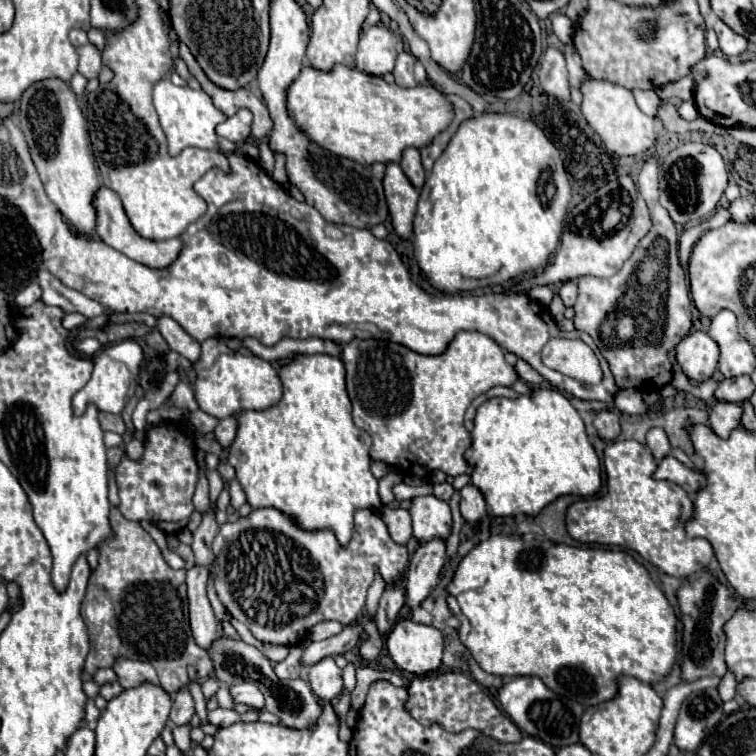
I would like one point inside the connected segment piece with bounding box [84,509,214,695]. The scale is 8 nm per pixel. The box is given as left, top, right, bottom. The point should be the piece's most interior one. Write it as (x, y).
(151, 623)

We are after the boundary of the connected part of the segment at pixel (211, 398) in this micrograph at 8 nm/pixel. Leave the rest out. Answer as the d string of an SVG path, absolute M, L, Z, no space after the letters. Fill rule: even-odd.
M212 337L202 343L202 357L198 363L194 363L194 369L198 371L198 379L194 383L196 401L202 411L218 419L240 415L250 409L264 411L282 399L278 369L256 355L244 357L238 351L232 351L220 337Z

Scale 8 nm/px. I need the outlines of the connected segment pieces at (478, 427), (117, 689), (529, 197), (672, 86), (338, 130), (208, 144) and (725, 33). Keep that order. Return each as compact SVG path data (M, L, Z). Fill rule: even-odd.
M534 389L530 395L518 399L494 397L478 407L472 431L472 445L466 451L466 461L474 467L472 485L482 491L492 515L536 517L548 503L562 495L592 497L600 491L600 461L586 435L584 421L570 401L558 389Z
M106 683L106 685L102 685L100 695L102 695L106 701L110 701L110 699L118 697L122 691L124 691L124 687L122 687L120 683Z
M482 113L482 115L472 117L472 119L468 119L460 125L460 129L454 133L448 147L440 155L440 159L436 159L430 177L426 177L426 183L420 191L418 211L416 211L416 217L414 217L414 239L412 239L414 259L418 261L418 265L420 265L422 273L426 275L428 283L434 289L444 291L444 293L472 291L472 289L478 289L478 287L496 285L496 283L520 277L524 273L534 273L538 269L546 267L550 255L556 251L556 247L560 243L568 203L570 203L570 183L568 183L568 175L564 171L562 157L560 157L558 149L548 141L544 131L540 131L540 127L536 127L536 123L532 119L522 119L522 117L516 117L516 115L510 115L510 113Z
M684 77L680 81L674 81L674 83L666 83L664 87L658 87L656 89L656 95L664 101L664 99L670 99L670 97L680 97L682 101L692 101L692 91L694 91L694 83L692 83L692 77Z
M344 65L332 71L304 67L288 87L288 111L314 143L362 165L400 163L406 147L430 145L454 117L448 97L430 83L404 89Z
M162 79L154 87L154 107L160 117L160 125L168 139L168 151L170 155L178 155L186 147L198 147L198 149L218 149L218 135L216 125L224 123L226 115L214 107L208 93L194 91L190 87L176 87L168 79Z
M716 21L714 31L720 41L720 51L726 57L738 57L748 49L748 41L742 35L736 35L724 21Z

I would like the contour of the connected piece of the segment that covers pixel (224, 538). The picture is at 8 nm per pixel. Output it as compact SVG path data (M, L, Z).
M254 509L248 517L240 517L234 523L220 525L212 551L216 555L216 579L214 587L218 599L228 613L244 623L250 633L264 643L272 645L298 645L312 625L322 621L338 621L344 627L356 625L362 619L366 591L372 585L376 573L382 575L386 585L394 585L406 571L408 553L404 545L398 545L388 535L388 529L380 515L372 509L356 511L356 527L350 545L344 549L336 543L336 537L328 529L304 531L292 519L278 509Z

